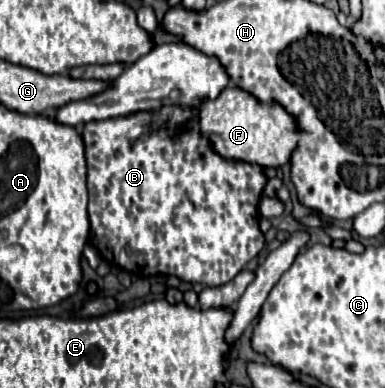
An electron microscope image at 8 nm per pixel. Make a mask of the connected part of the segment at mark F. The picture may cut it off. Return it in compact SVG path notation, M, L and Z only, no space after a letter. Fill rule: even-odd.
M236 84L226 86L222 90L222 96L218 96L218 100L206 100L206 104L200 104L200 128L202 128L202 136L206 136L212 144L214 150L224 156L224 158L232 158L232 160L250 160L252 164L258 166L284 166L290 162L292 152L296 150L296 140L300 136L300 128L296 124L296 118L284 110L282 104L278 102L260 102L256 100L250 92L238 88Z

